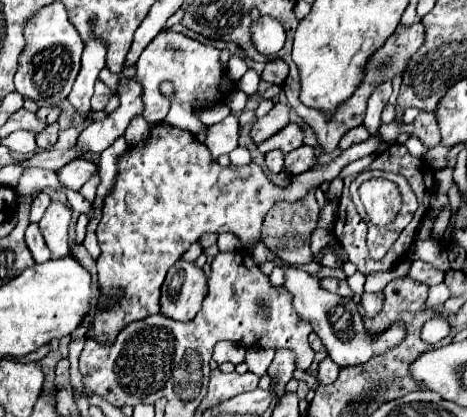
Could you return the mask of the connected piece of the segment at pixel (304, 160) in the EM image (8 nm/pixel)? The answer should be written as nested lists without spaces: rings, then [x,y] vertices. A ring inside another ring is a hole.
[[[301,145],[299,149],[287,153],[285,157],[285,171],[295,177],[295,175],[301,175],[305,171],[309,171],[315,163],[315,149],[313,147],[307,147],[307,145]]]

